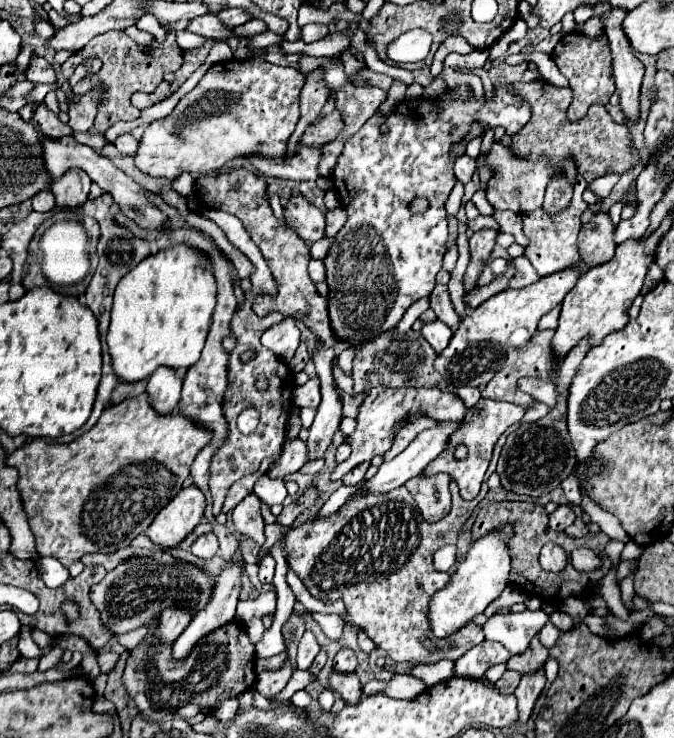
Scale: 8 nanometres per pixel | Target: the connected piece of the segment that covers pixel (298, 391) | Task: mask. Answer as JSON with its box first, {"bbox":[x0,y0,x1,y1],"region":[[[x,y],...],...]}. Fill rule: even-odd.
{"bbox":[294,377,320,409],"region":[[[312,377],[306,385],[294,389],[294,405],[316,409],[320,403],[320,379]]]}

